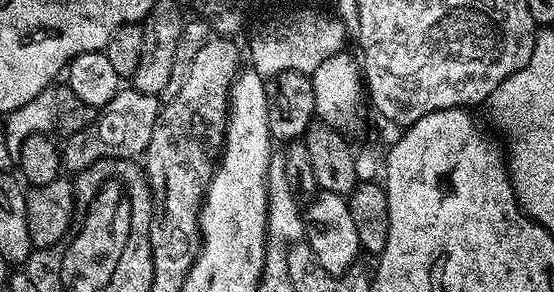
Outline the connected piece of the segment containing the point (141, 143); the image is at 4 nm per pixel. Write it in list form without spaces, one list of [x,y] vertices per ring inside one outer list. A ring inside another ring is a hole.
[[[132,87],[118,89],[116,95],[98,112],[96,121],[88,129],[68,134],[66,141],[69,142],[63,145],[64,168],[76,175],[101,158],[140,158],[151,143],[151,135],[155,131],[157,116],[161,114],[162,108],[162,102],[154,94],[140,93]]]

